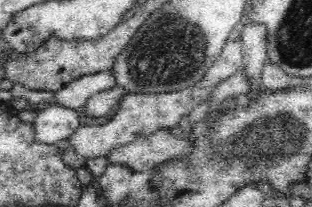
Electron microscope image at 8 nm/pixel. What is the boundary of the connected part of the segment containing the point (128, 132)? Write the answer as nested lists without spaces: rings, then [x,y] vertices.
[[[245,21],[240,22],[234,31],[231,31],[228,43],[223,47],[219,60],[209,69],[205,78],[198,83],[195,83],[188,89],[183,89],[179,92],[172,92],[167,94],[133,94],[127,93],[124,95],[123,100],[119,102],[119,109],[112,119],[106,118],[99,122],[83,122],[75,133],[69,137],[70,145],[75,148],[78,155],[88,159],[104,157],[107,158],[115,149],[127,145],[137,139],[145,139],[149,135],[153,135],[157,129],[167,129],[172,132],[178,131],[178,123],[189,115],[197,105],[201,105],[203,101],[210,98],[212,92],[223,82],[225,79],[232,77],[235,72],[242,69],[243,53],[242,53],[242,33]]]

